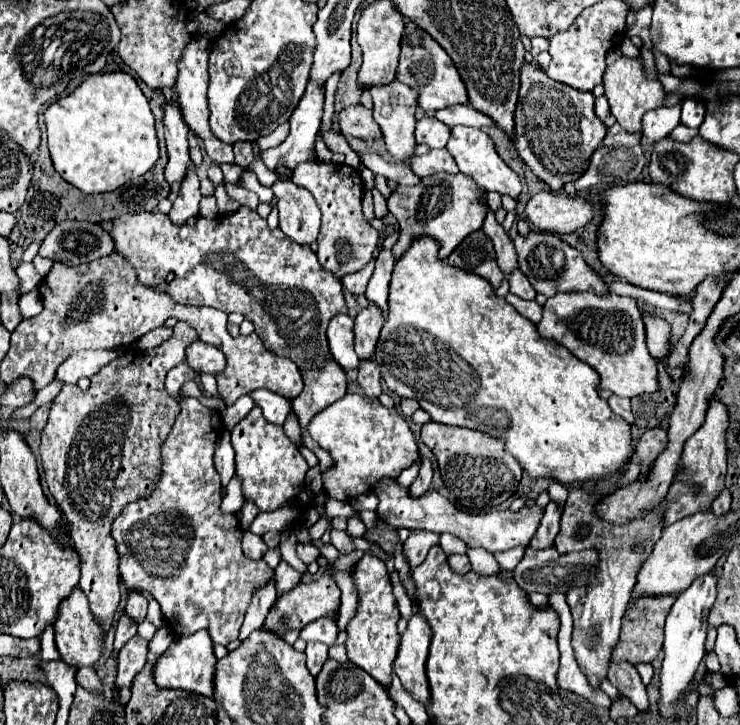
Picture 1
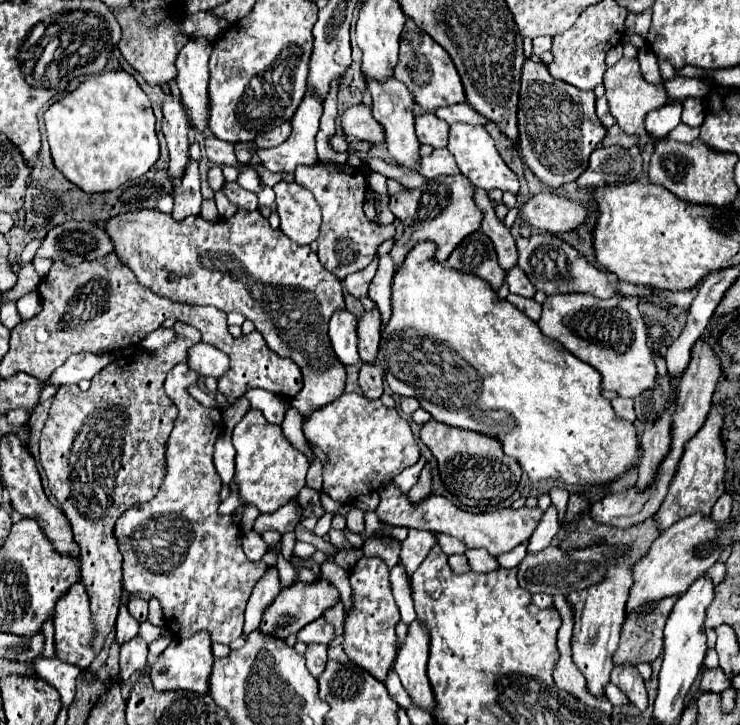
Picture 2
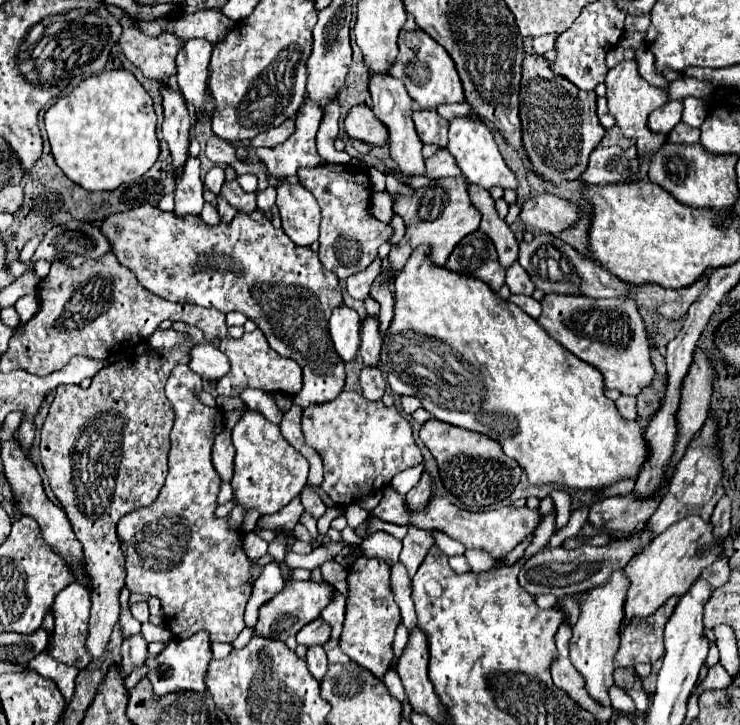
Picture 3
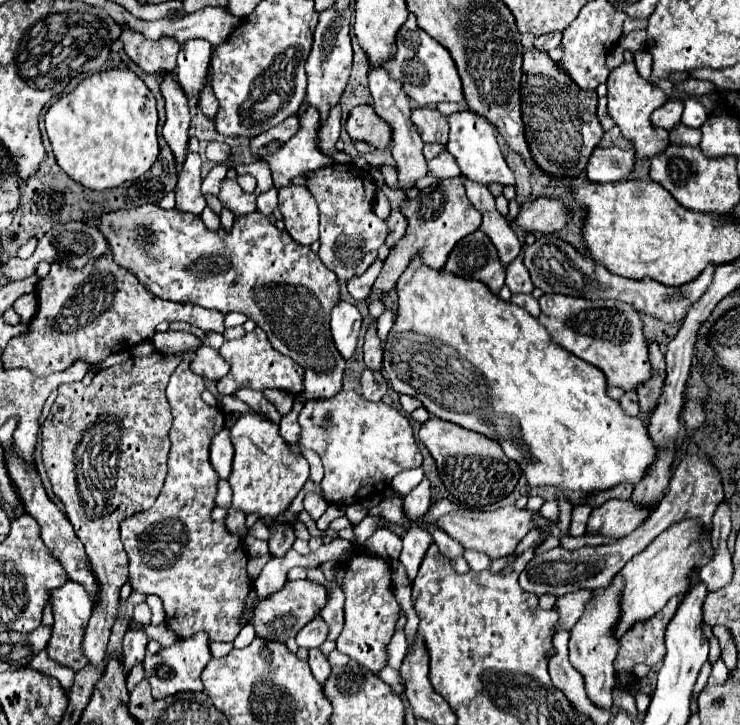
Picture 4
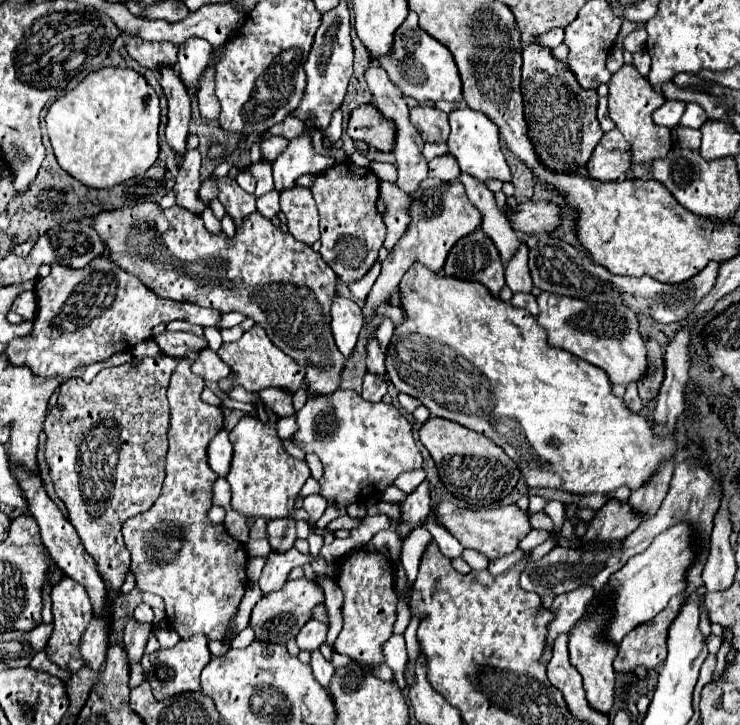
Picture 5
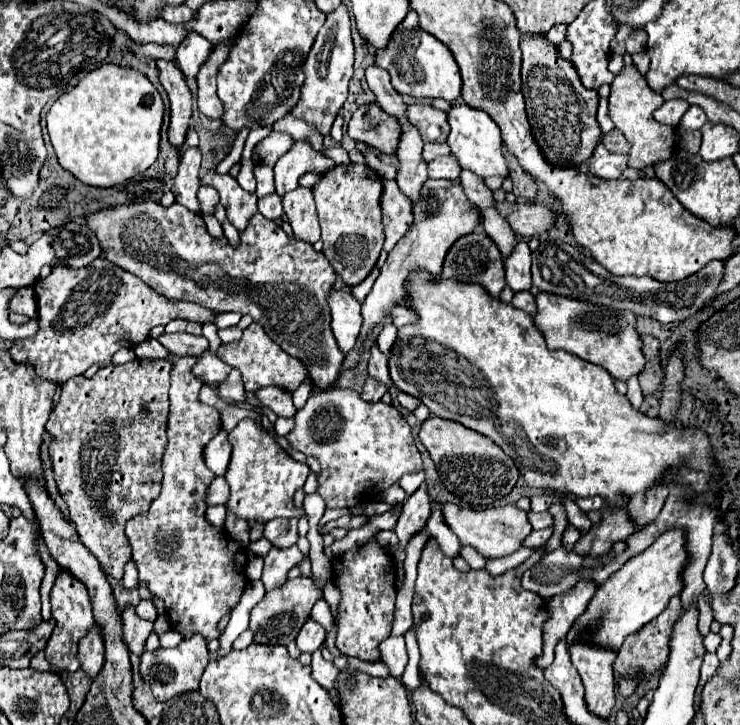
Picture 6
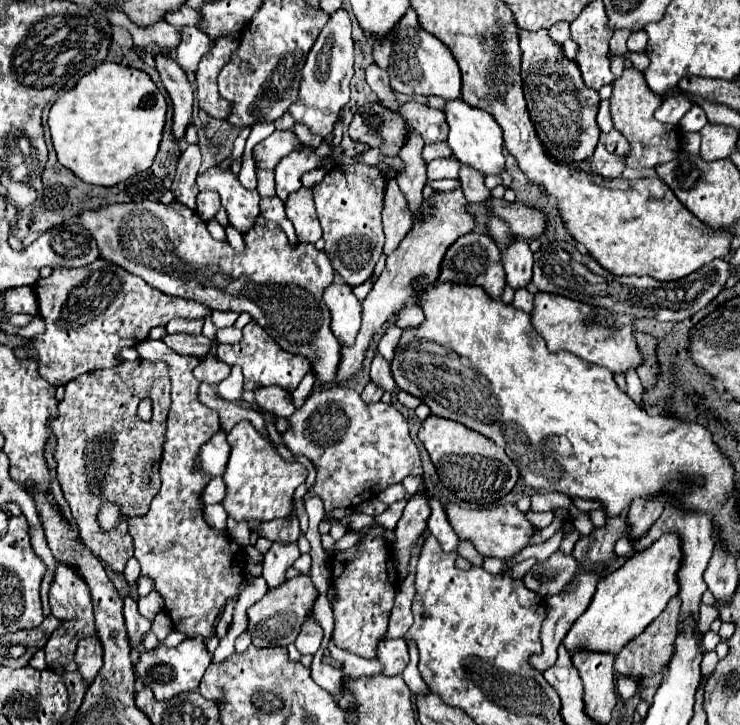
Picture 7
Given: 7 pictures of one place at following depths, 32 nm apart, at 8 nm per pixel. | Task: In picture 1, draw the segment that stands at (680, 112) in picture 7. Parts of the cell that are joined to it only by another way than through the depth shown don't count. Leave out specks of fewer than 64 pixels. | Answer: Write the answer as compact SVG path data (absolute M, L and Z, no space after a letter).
M660 106L648 110L642 120L642 146L650 146L662 138L666 138L680 124L680 106Z

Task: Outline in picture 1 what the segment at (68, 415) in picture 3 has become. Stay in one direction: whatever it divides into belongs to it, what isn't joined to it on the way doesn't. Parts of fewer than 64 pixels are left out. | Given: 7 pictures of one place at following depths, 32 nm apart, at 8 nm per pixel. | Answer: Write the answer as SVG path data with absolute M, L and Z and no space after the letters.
M178 322L174 326L174 334L164 344L152 350L136 350L124 352L114 358L110 364L100 368L96 376L90 378L90 388L80 390L76 384L64 384L62 392L52 402L48 424L42 430L40 458L46 474L46 484L50 494L54 496L60 512L70 522L70 538L80 556L82 578L80 588L90 602L92 614L104 624L106 630L112 626L114 612L120 602L120 574L118 574L118 552L114 540L110 536L110 526L114 518L124 510L126 504L146 498L154 490L154 482L158 480L160 466L160 444L168 436L180 406L174 396L170 396L164 388L164 378L168 370L186 360L186 346L196 340L194 328L186 322Z

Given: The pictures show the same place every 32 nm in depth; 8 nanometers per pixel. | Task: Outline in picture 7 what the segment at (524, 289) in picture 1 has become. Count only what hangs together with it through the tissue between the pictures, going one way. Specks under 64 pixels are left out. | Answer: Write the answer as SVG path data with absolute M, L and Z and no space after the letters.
M516 240L508 246L506 252L502 252L502 264L506 270L506 282L514 290L526 288L532 280L532 252L528 248L528 242Z

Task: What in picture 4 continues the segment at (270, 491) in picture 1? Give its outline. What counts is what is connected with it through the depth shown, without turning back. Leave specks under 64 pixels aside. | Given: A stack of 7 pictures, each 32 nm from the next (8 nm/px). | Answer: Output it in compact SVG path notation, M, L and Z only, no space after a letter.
M256 412L242 414L232 426L230 438L236 450L232 476L228 480L234 490L232 506L246 514L258 512L262 518L274 518L282 514L308 480L306 458L294 454L286 440L280 436L278 426Z

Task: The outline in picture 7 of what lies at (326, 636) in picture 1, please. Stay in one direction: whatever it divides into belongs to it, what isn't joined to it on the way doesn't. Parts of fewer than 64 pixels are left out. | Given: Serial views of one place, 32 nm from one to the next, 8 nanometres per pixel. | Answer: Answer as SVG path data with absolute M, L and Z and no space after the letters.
M306 620L294 644L300 650L300 654L314 654L320 648L322 638L324 638L322 626L318 622L314 622L314 620Z

